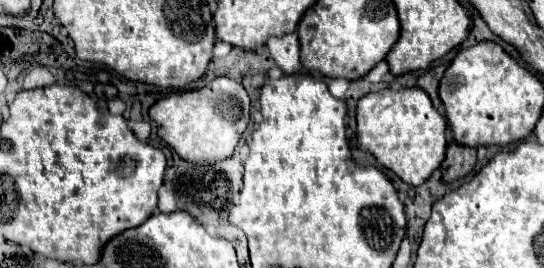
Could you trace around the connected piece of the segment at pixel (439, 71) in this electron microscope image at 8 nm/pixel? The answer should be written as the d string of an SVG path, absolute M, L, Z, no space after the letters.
M433 66L433 68L431 68L431 70L427 70L425 74L421 74L421 78L417 80L417 86L419 86L419 88L423 88L423 90L431 96L433 106L435 106L439 112L443 112L443 110L445 110L445 108L443 108L443 104L441 104L439 92L437 92L437 88L439 88L439 80L441 80L441 76L443 76L445 68L447 68L447 66Z

